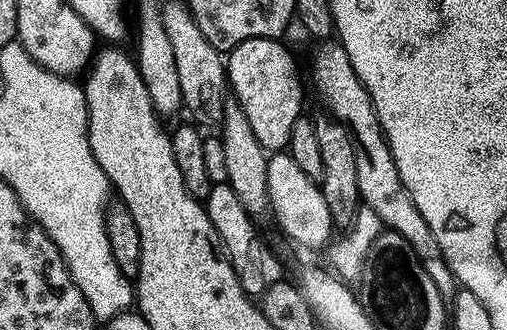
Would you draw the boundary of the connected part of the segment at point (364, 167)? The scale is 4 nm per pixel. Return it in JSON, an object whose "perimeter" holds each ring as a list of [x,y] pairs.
{"perimeter":[[[323,40],[316,46],[319,47],[311,58],[311,78],[315,81],[315,90],[319,93],[320,100],[327,105],[326,113],[346,128],[356,150],[359,151],[357,184],[362,205],[372,210],[386,229],[395,230],[401,236],[405,236],[405,240],[409,240],[425,272],[429,272],[429,280],[437,284],[437,292],[441,292],[444,300],[454,298],[457,283],[453,272],[443,259],[443,253],[429,224],[425,224],[421,212],[417,212],[417,204],[413,204],[409,192],[403,187],[403,181],[397,172],[397,164],[393,160],[387,138],[377,120],[377,112],[373,108],[369,92],[361,84],[357,72],[353,72],[353,64],[349,64],[345,48],[335,40]]]}

